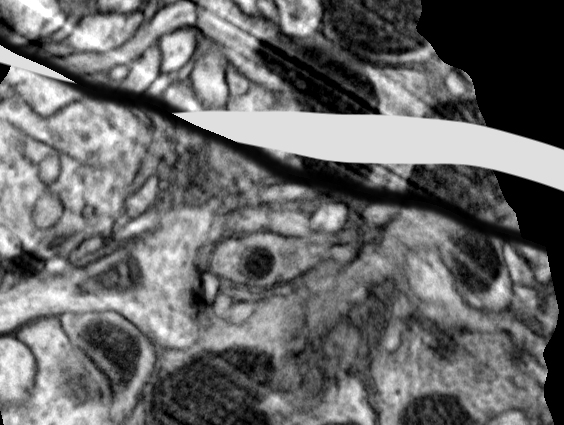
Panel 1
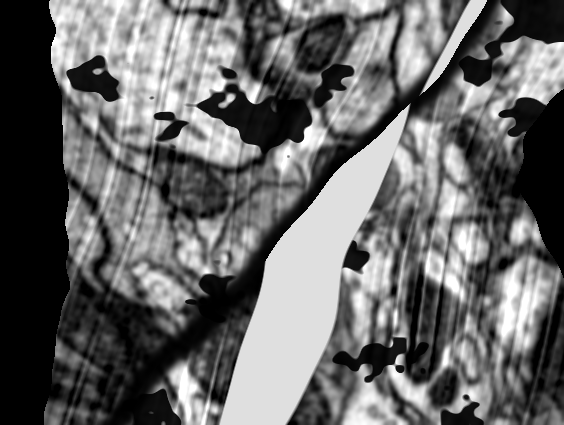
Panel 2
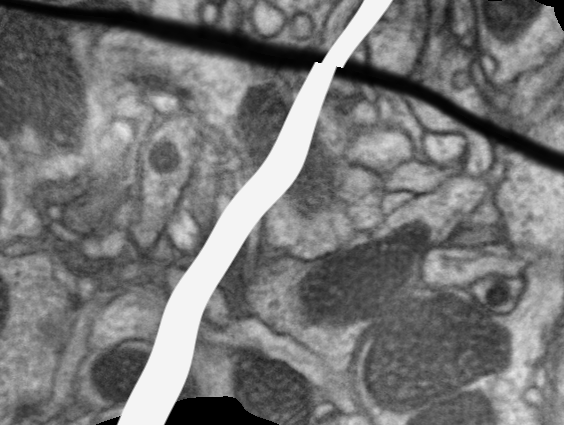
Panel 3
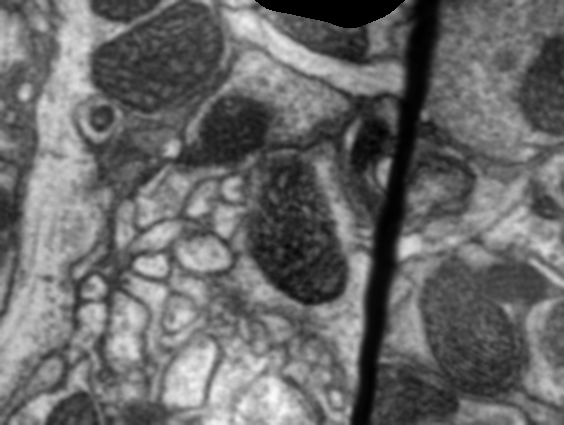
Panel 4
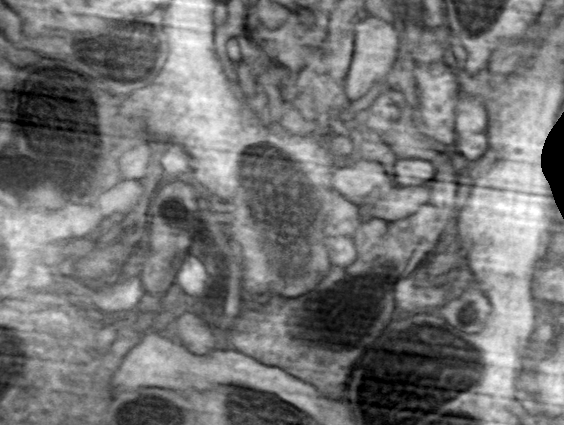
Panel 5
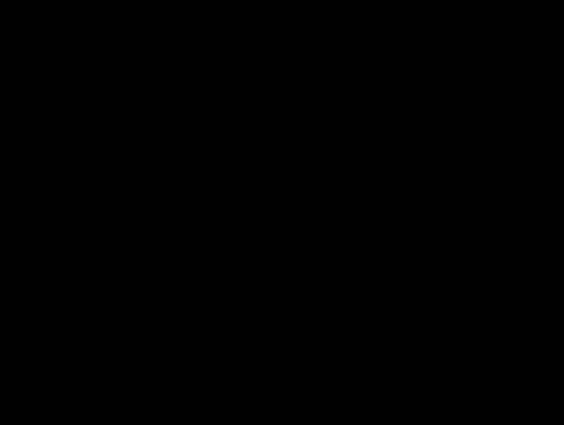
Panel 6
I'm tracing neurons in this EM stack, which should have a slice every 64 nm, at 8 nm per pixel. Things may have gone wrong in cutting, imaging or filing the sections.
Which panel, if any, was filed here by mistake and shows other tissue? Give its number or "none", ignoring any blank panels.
2

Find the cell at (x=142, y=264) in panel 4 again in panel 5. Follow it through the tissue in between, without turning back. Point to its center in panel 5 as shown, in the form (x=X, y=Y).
(x=409, y=172)

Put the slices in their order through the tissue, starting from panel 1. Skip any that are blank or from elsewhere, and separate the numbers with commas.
1, 3, 5, 4

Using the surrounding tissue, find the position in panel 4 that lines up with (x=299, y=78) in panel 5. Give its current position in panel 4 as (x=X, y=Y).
(x=266, y=364)

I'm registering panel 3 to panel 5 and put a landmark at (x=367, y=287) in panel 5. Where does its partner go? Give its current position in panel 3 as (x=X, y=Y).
(x=393, y=253)

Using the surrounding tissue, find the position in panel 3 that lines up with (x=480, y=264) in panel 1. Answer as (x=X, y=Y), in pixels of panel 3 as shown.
(x=117, y=381)

